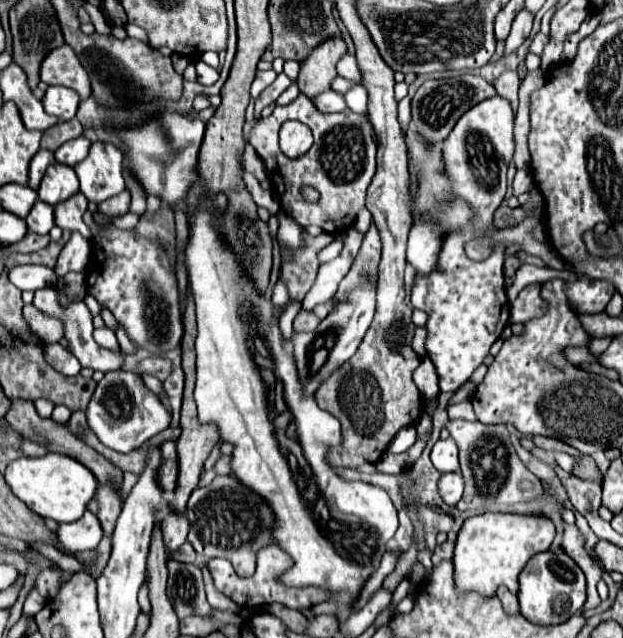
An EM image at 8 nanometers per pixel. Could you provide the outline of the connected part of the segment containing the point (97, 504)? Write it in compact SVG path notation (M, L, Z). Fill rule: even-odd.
M100 484L96 488L96 496L92 502L88 502L88 510L94 512L104 528L104 534L110 536L116 526L116 518L122 510L122 502L118 498L118 488L112 488L112 484Z

